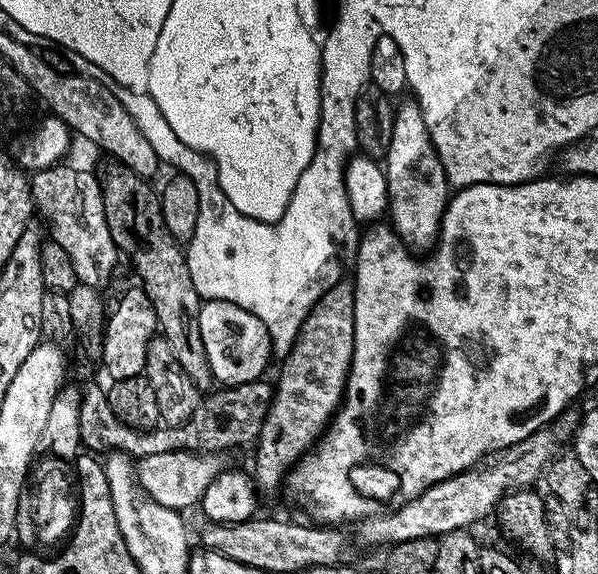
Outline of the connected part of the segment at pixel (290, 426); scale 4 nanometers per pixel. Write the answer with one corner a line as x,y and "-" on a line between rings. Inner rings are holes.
341,281
333,289
325,292
313,305
297,333
297,341
288,355
282,356
283,368
279,380
274,380
271,404
263,422
255,451
255,471
253,479
260,488
271,491
284,482
285,476
322,436
332,415
343,402
343,391
347,387
347,374
351,372
353,357
353,333
355,332
355,285
351,281

